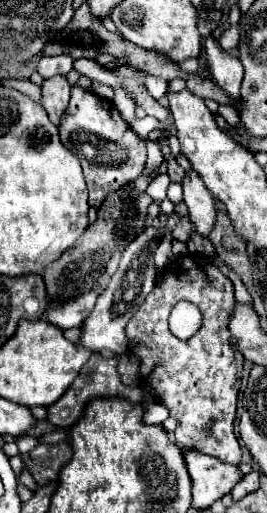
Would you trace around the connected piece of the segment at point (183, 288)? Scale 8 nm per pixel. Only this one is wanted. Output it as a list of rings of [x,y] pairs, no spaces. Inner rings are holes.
[[[188,254],[162,270],[152,296],[146,296],[144,304],[130,318],[126,336],[130,336],[130,350],[142,360],[142,380],[152,384],[162,404],[170,410],[170,416],[180,422],[174,432],[176,444],[186,450],[204,452],[226,464],[240,464],[242,448],[234,436],[234,416],[244,358],[232,344],[226,328],[232,308],[232,282],[212,262]],[[180,300],[196,304],[204,316],[202,328],[190,340],[178,340],[168,330],[168,316]],[[208,420],[212,420],[212,426],[208,426]]]

